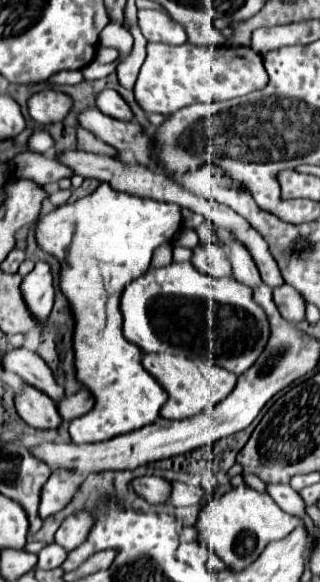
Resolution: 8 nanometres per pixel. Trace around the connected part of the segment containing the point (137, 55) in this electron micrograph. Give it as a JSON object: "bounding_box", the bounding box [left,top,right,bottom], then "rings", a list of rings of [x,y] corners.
{"bounding_box":[118,25,146,89],"rings":[[[130,25],[128,27],[130,35],[134,37],[134,49],[132,53],[122,61],[122,65],[118,65],[118,79],[120,79],[120,85],[124,85],[126,89],[132,89],[134,83],[136,83],[136,77],[138,77],[138,71],[146,59],[146,43],[144,41],[144,35],[140,33],[138,25]]]}

